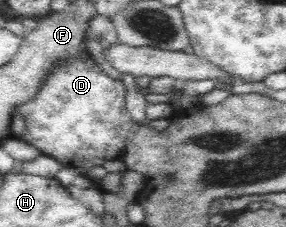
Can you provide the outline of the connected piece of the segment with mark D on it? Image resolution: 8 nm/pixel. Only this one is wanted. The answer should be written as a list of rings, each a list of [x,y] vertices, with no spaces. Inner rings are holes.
[[[87,50],[54,65],[45,76],[45,81],[41,82],[34,98],[18,106],[16,113],[26,123],[20,137],[22,140],[38,148],[41,153],[54,157],[65,167],[78,168],[82,172],[88,172],[94,166],[102,166],[108,160],[116,160],[126,146],[127,134],[134,123],[126,109],[124,83],[120,79],[112,79],[102,71]]]

